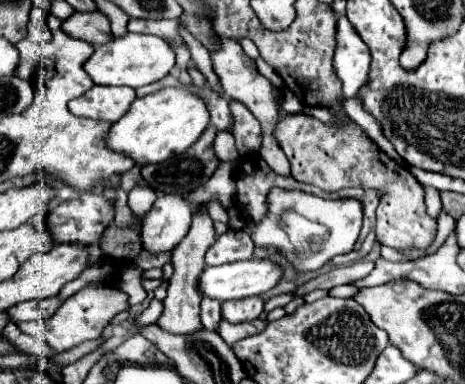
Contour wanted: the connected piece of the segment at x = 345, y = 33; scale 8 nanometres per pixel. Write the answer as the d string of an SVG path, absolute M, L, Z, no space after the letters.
M346 16L338 18L338 48L334 68L342 82L344 96L356 96L366 86L370 72L370 50Z

